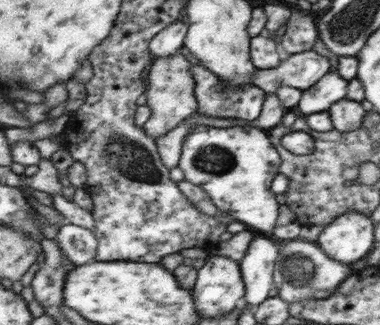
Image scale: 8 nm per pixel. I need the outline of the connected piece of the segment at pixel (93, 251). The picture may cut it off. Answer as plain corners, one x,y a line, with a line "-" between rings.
70,223
58,230
55,240
65,255
77,266
96,260
99,238
94,230

